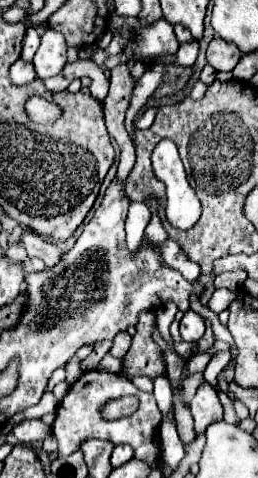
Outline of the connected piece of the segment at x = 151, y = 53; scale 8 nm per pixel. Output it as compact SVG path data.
M113 16L109 30L114 32L118 26L121 26L120 21L123 22L121 25L126 24L135 32L135 38L123 50L127 58L135 58L135 60L153 64L157 58L177 52L179 42L173 34L173 26L165 18L159 18L157 22L143 26L139 20L134 20L134 17Z

